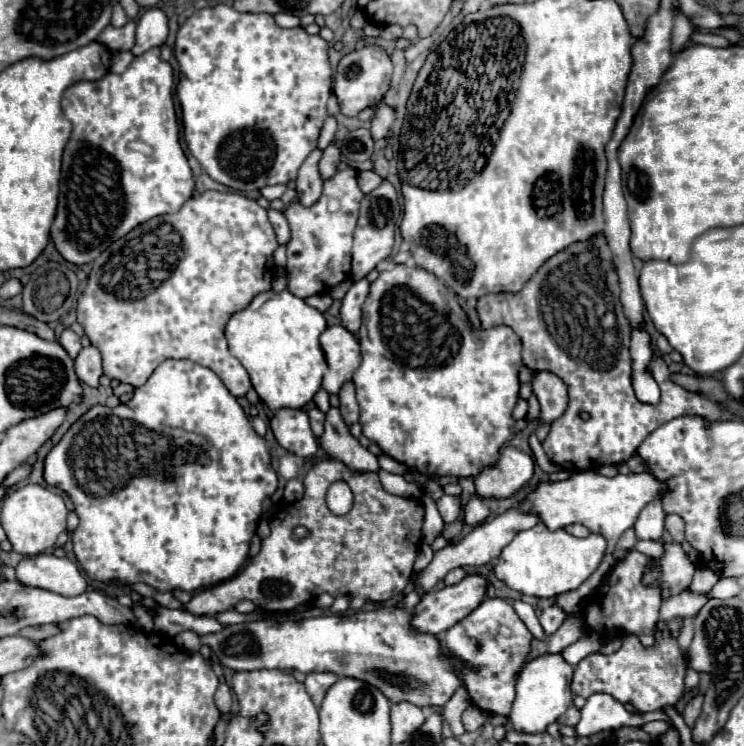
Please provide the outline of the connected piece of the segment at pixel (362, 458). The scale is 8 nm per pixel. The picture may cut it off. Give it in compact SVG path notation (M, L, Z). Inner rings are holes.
M335 407L327 413L325 433L319 443L327 455L345 463L351 471L379 471L377 457L359 445L359 441L349 433L349 427L343 423Z

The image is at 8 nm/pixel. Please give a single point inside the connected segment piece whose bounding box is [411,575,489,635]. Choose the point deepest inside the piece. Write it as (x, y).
(440, 609)

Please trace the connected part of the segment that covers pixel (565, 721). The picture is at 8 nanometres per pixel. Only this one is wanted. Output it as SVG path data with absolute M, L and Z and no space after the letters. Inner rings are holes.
M571 705L571 707L569 707L567 711L565 711L565 715L559 717L559 724L575 727L575 725L579 723L579 717L581 717L579 709L577 709L575 705Z

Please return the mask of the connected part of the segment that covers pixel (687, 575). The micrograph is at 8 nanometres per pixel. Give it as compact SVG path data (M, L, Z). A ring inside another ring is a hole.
M679 543L665 545L665 555L661 559L655 559L659 569L651 569L645 573L643 581L647 585L659 585L663 599L671 595L679 595L691 585L695 565L689 561L687 553Z

